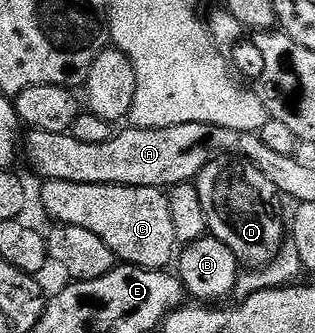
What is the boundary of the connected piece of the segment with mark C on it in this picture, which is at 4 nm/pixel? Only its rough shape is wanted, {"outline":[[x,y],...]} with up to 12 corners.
{"outline":[[44,182],[43,207],[89,229],[116,260],[177,255],[158,187]]}

